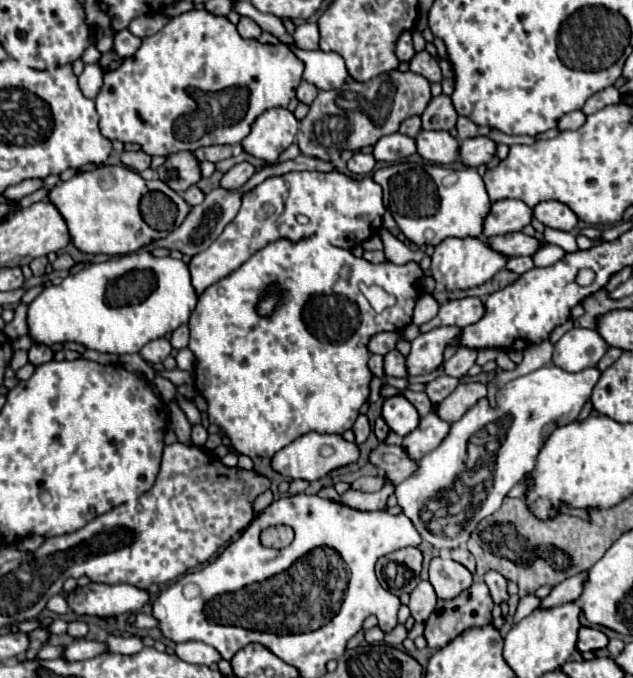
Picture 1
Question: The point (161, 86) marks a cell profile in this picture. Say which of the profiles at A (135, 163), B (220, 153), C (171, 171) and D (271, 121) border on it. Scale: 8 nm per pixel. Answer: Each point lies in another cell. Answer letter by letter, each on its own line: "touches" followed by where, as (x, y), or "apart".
A: touches (146, 152)
B: touches (217, 144)
C: touches (179, 152)
D: touches (258, 116)

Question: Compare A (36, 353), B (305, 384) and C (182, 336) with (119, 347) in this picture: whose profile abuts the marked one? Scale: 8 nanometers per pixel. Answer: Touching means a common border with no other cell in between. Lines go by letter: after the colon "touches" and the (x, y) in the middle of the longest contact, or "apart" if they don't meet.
A: touches (43, 344)
B: touches (193, 310)
C: touches (179, 326)

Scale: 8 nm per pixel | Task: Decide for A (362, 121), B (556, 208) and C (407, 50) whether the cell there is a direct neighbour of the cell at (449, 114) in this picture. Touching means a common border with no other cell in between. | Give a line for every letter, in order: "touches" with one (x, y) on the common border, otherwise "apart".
A: touches (426, 106)
B: apart
C: apart

